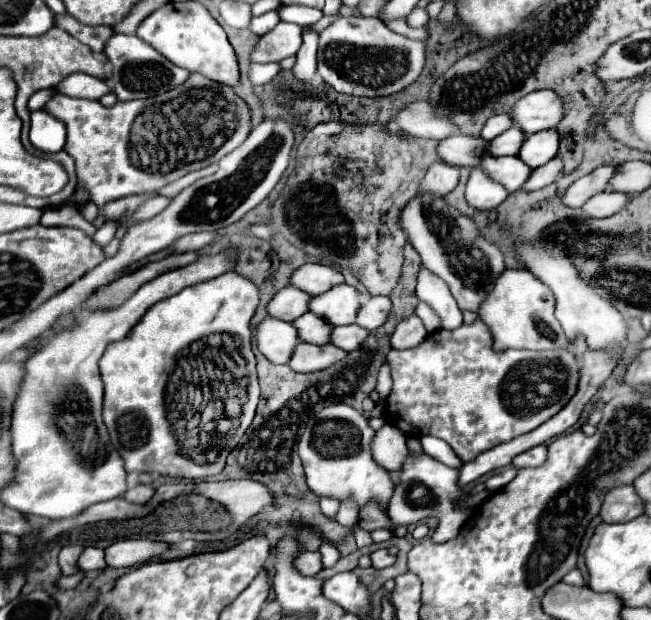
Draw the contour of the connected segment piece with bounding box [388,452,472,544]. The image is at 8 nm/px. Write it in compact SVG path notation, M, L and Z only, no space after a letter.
M408 452L406 462L402 464L402 470L400 470L400 480L388 502L388 516L392 518L394 526L400 526L400 524L408 526L408 524L420 522L428 516L436 516L440 520L440 524L432 536L434 544L448 542L454 536L458 536L462 524L470 518L472 512L458 508L458 500L464 494L460 494L456 480L458 480L458 470L444 466L442 462L430 458L428 454L418 454L412 458L412 452Z

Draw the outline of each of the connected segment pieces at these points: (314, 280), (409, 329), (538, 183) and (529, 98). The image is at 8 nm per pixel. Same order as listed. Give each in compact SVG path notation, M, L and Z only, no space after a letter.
M304 264L292 274L292 286L308 292L308 294L324 294L330 288L344 284L344 274L336 266L326 264Z
M412 314L410 318L402 320L394 334L392 334L392 348L412 348L412 346L418 346L424 338L428 336L428 330L424 328L422 320Z
M554 158L554 160L550 160L548 164L544 164L542 168L536 168L536 170L530 174L532 178L530 178L522 188L524 188L524 190L544 188L544 186L548 186L548 184L552 184L552 182L556 182L556 180L560 178L562 168L564 168L562 160L560 160L560 158Z
M538 90L526 94L512 112L514 124L526 134L554 128L562 120L562 98L554 90Z

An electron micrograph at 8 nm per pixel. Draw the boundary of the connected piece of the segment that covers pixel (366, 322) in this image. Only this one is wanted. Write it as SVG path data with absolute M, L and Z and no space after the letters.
M372 296L358 312L356 324L366 328L366 330L376 330L378 326L382 326L382 322L386 322L388 314L390 314L390 298L386 296Z

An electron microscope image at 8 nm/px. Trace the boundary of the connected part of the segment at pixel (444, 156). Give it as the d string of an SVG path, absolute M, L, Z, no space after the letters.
M450 136L438 144L438 158L458 166L458 168L480 168L482 158L490 156L488 152L490 142L484 138L470 138L470 136Z

